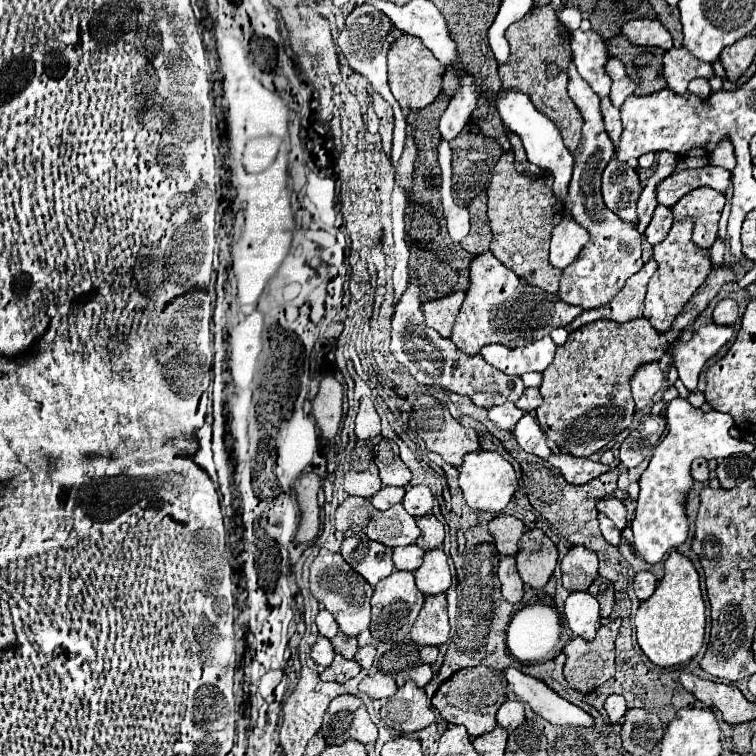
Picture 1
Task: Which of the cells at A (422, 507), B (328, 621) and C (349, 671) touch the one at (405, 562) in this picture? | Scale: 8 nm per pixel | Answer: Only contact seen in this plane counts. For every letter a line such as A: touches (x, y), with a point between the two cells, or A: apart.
A: apart
B: apart
C: apart

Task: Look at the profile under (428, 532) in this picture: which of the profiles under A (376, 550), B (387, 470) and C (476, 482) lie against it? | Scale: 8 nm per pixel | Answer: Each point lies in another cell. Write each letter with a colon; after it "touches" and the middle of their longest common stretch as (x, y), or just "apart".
A: apart
B: apart
C: apart

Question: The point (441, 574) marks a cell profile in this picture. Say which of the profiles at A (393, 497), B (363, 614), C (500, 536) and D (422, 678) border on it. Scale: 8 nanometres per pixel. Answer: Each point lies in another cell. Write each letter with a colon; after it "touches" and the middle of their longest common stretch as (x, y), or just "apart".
A: apart
B: apart
C: apart
D: apart

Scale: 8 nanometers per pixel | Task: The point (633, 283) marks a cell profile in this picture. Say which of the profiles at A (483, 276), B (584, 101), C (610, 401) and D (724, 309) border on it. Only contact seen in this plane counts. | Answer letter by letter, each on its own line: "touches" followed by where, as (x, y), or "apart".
A: touches (575, 318)
B: touches (617, 293)
C: touches (606, 318)
D: apart

